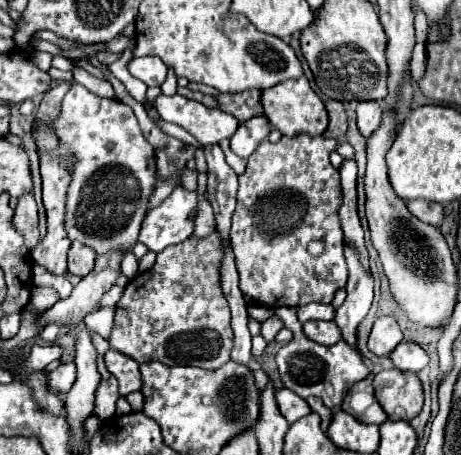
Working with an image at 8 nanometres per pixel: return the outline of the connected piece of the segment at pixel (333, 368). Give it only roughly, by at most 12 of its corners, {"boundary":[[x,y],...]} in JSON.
{"boundary":[[293,338],[277,354],[285,388],[339,408],[369,370],[345,340]]}

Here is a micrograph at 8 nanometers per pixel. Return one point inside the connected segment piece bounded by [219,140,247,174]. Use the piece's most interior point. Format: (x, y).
(238, 164)

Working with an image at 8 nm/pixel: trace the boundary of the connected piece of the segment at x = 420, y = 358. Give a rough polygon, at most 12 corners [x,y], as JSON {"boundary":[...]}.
{"boundary":[[403,340],[391,352],[397,370],[417,374],[429,364],[417,342]]}

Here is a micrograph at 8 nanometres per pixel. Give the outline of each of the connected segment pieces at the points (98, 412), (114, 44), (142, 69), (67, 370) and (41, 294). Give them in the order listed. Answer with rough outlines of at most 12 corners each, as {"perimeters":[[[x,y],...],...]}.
{"perimeters":[[[99,358],[101,382],[93,414],[101,422],[115,416],[119,384]],[[118,36],[107,43],[107,52],[120,53],[135,44],[135,38]],[[157,56],[133,58],[129,74],[161,86],[167,66]],[[75,364],[49,372],[47,388],[67,394],[75,382]],[[35,286],[31,292],[31,306],[45,312],[59,300],[51,288]]]}

